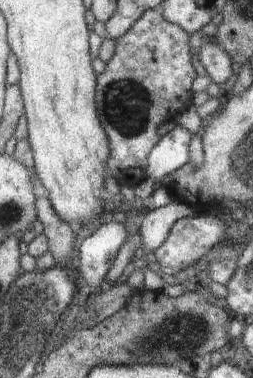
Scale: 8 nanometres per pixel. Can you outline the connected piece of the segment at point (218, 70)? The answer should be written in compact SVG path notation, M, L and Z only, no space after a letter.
M213 39L205 41L199 52L198 59L208 71L211 82L220 85L233 75L230 56L221 47L218 47Z

